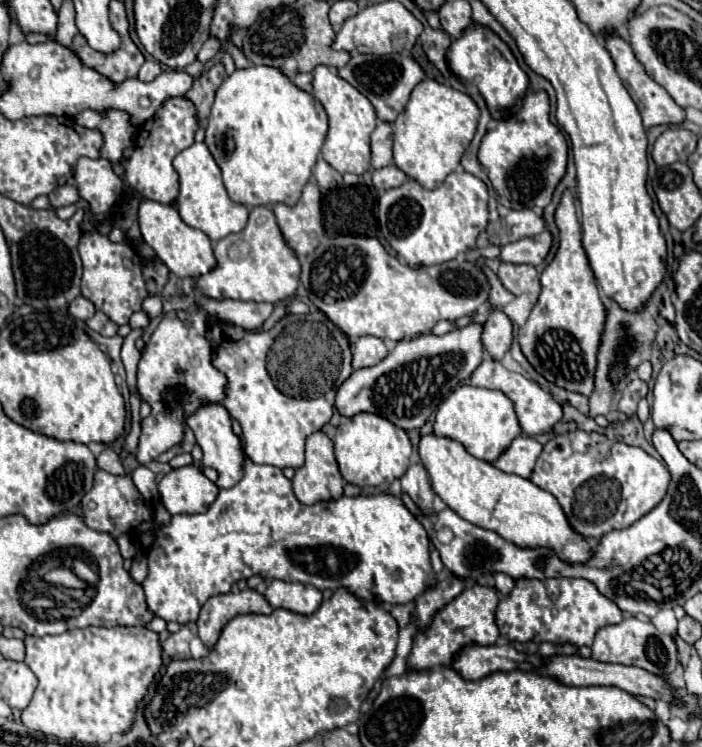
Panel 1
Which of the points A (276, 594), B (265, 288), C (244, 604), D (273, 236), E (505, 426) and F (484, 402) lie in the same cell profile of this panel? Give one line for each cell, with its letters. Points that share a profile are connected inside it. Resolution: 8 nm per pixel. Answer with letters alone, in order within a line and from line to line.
A
B D
C
E F

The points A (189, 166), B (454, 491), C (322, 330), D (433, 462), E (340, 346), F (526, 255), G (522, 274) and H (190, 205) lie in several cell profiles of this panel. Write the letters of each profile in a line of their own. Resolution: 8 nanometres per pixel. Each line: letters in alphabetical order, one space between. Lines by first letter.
A H
B D
C E
F
G

